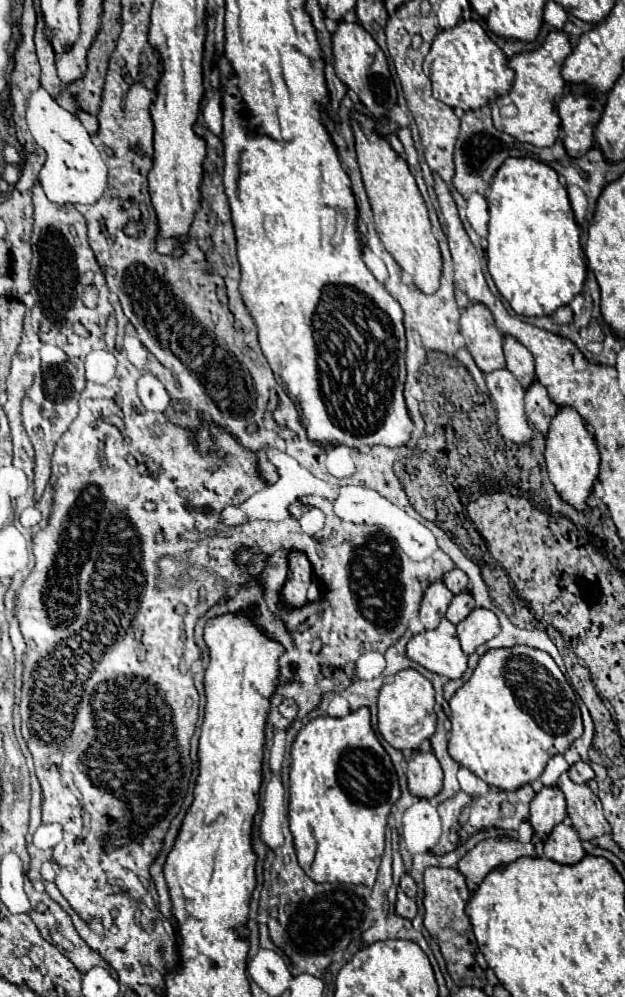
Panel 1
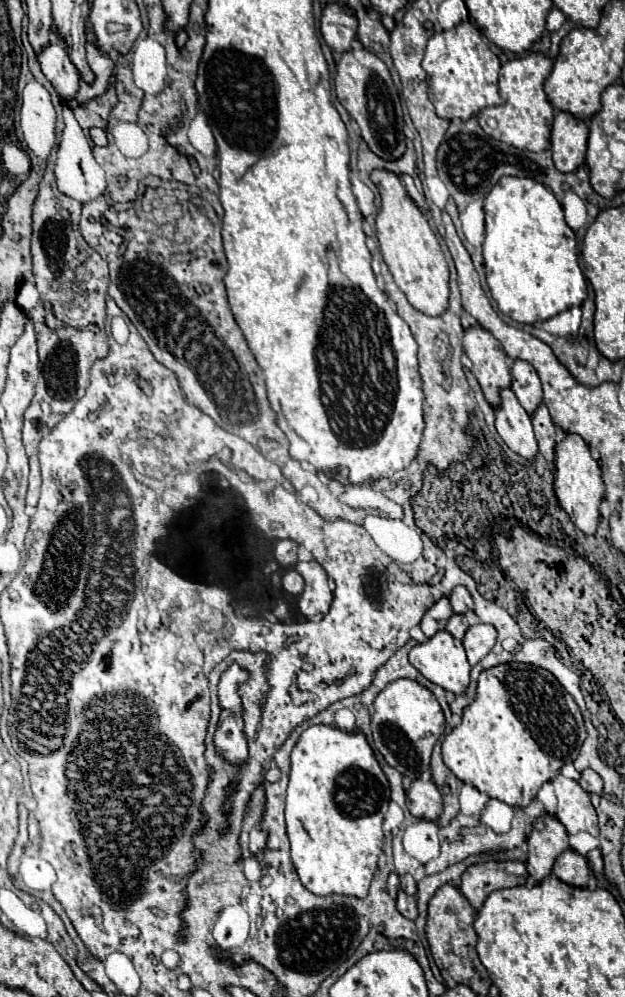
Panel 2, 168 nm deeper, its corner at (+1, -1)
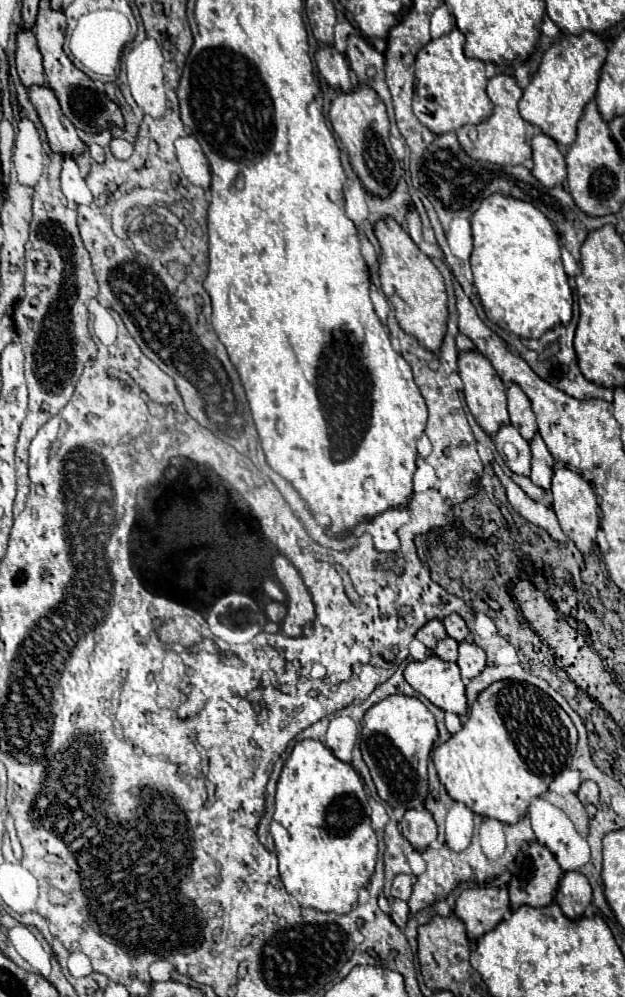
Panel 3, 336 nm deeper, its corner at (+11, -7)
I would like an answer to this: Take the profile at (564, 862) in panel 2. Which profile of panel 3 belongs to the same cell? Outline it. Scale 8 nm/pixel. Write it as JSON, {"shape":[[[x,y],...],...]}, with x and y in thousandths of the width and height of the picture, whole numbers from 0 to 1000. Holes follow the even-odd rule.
{"shape":[[[906,875],[890,893],[890,907],[899,911],[899,915],[915,923],[931,921],[944,905],[947,893],[938,879],[928,875]]]}

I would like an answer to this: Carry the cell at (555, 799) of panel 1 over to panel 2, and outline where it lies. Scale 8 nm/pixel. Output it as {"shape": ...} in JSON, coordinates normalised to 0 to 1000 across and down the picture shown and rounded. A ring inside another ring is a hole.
{"shape":[[[870,816],[854,824],[845,839],[845,877],[867,883],[880,877],[890,859],[906,853],[909,837],[899,824],[886,816]]]}

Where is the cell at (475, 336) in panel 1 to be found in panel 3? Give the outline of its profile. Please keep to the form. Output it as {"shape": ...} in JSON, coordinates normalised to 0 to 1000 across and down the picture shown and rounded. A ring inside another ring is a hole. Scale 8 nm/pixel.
{"shape":[[[755,351],[755,353],[739,353],[733,357],[733,375],[742,383],[742,397],[746,397],[746,405],[755,413],[755,417],[762,419],[765,427],[781,435],[790,437],[806,425],[816,425],[813,419],[813,411],[810,411],[810,387],[800,381],[800,377],[794,375],[794,371],[787,369],[784,361],[778,357],[771,357],[768,353]]]}

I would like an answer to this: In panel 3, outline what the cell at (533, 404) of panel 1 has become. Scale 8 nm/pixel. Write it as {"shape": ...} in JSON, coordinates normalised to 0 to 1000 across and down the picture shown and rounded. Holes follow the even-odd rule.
{"shape":[[[864,435],[854,437],[854,441],[848,443],[851,449],[851,475],[848,481],[867,489],[867,491],[880,491],[880,481],[883,481],[883,473],[886,473],[886,459],[877,453],[870,441]]]}

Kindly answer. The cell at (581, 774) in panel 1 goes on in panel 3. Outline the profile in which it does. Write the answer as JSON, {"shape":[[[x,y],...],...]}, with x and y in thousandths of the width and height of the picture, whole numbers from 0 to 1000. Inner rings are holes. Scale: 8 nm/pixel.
{"shape":[[[947,782],[931,784],[928,792],[925,792],[925,800],[931,806],[957,806],[957,788]]]}

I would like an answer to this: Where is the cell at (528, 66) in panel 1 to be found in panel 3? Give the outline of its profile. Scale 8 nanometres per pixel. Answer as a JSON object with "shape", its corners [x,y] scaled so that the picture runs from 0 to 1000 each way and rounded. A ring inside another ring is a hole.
{"shape":[[[797,74],[797,76],[781,80],[778,94],[790,104],[787,116],[765,126],[736,128],[730,132],[736,146],[758,160],[774,160],[774,162],[787,162],[787,164],[800,164],[800,166],[838,164],[842,160],[851,158],[848,142],[851,142],[851,136],[854,136],[858,128],[851,124],[845,124],[842,120],[835,120],[835,116],[829,114],[829,100],[835,96],[835,90],[826,86],[826,80],[819,76]]]}

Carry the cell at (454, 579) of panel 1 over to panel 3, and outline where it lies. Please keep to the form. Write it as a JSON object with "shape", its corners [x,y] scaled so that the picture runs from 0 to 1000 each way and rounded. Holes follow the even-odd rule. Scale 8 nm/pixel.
{"shape":[[[720,616],[714,622],[710,622],[710,628],[714,628],[714,634],[720,640],[726,640],[730,644],[742,644],[746,638],[749,638],[749,628],[746,624],[733,618],[733,616]]]}

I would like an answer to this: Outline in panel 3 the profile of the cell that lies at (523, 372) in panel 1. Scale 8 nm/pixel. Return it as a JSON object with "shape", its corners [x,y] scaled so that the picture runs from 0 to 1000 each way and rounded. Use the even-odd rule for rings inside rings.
{"shape":[[[826,385],[813,389],[813,413],[816,413],[819,427],[835,435],[838,441],[848,443],[861,433],[861,427],[858,427],[854,413],[848,409],[848,401]]]}

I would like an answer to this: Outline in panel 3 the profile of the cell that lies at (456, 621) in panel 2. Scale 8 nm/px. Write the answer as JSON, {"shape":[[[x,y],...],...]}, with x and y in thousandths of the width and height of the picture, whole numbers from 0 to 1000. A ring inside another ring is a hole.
{"shape":[[[710,640],[710,642],[698,648],[694,656],[698,656],[701,660],[707,660],[710,664],[730,664],[730,662],[733,662],[733,644],[730,644],[726,640]]]}

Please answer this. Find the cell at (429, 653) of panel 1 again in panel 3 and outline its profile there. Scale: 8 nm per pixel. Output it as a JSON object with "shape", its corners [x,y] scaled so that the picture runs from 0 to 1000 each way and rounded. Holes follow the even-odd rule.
{"shape":[[[688,658],[678,664],[656,664],[646,672],[646,680],[666,694],[672,694],[710,714],[733,718],[746,716],[749,704],[733,666]]]}

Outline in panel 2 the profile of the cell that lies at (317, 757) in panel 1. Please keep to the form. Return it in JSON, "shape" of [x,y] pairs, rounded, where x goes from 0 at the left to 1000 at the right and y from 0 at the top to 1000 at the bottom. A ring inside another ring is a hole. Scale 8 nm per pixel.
{"shape":[[[506,726],[483,734],[467,750],[464,784],[458,792],[458,832],[467,849],[467,865],[483,887],[509,899],[554,897],[586,901],[595,879],[611,857],[611,822],[624,806],[624,786],[598,752],[579,734],[550,734],[534,728]]]}

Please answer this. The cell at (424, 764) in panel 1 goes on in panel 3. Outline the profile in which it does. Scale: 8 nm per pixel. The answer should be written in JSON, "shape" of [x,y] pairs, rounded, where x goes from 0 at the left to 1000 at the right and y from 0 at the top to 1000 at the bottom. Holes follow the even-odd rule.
{"shape":[[[653,812],[640,824],[640,832],[669,855],[678,855],[698,843],[698,824],[685,812]]]}

